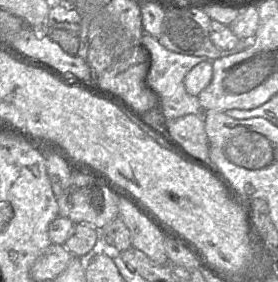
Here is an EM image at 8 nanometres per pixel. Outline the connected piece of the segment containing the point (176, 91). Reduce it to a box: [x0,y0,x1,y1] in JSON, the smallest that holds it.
[141,33,208,120]

